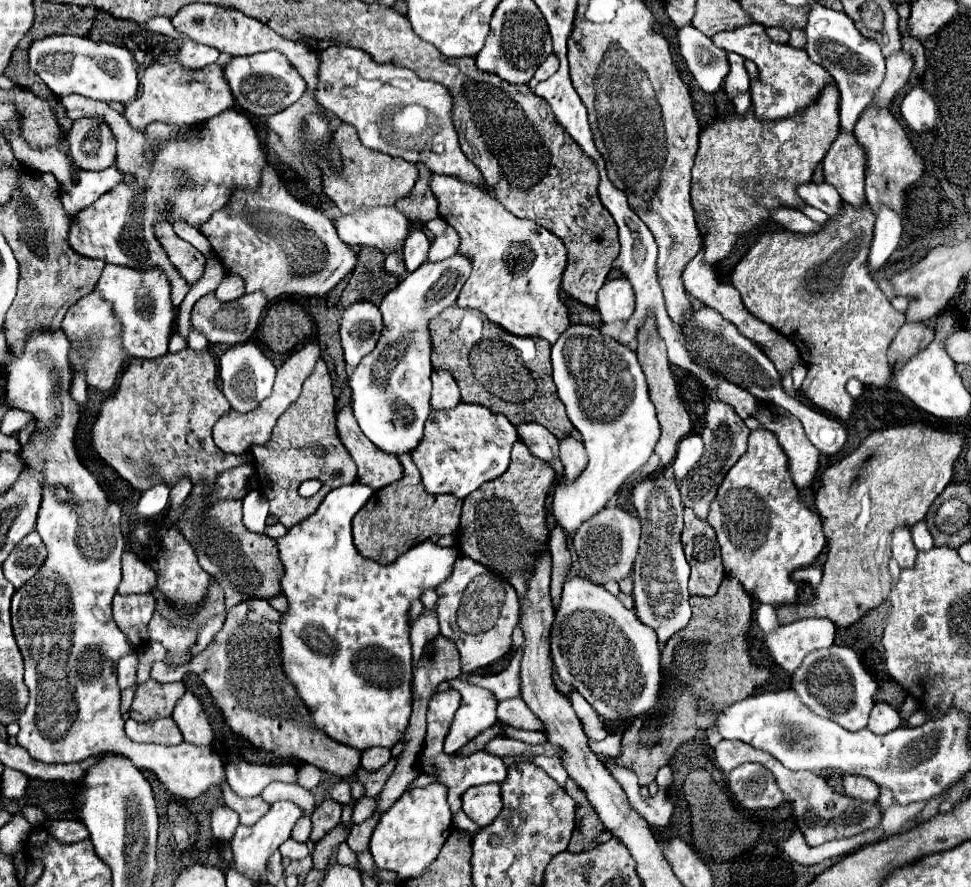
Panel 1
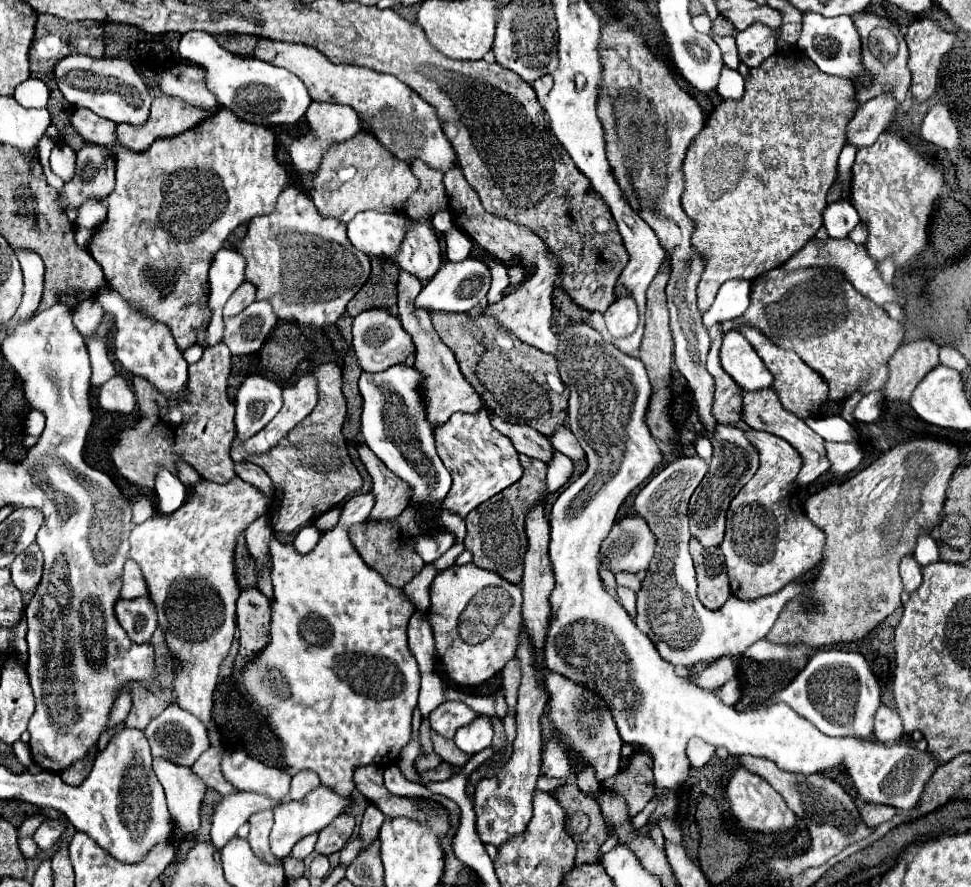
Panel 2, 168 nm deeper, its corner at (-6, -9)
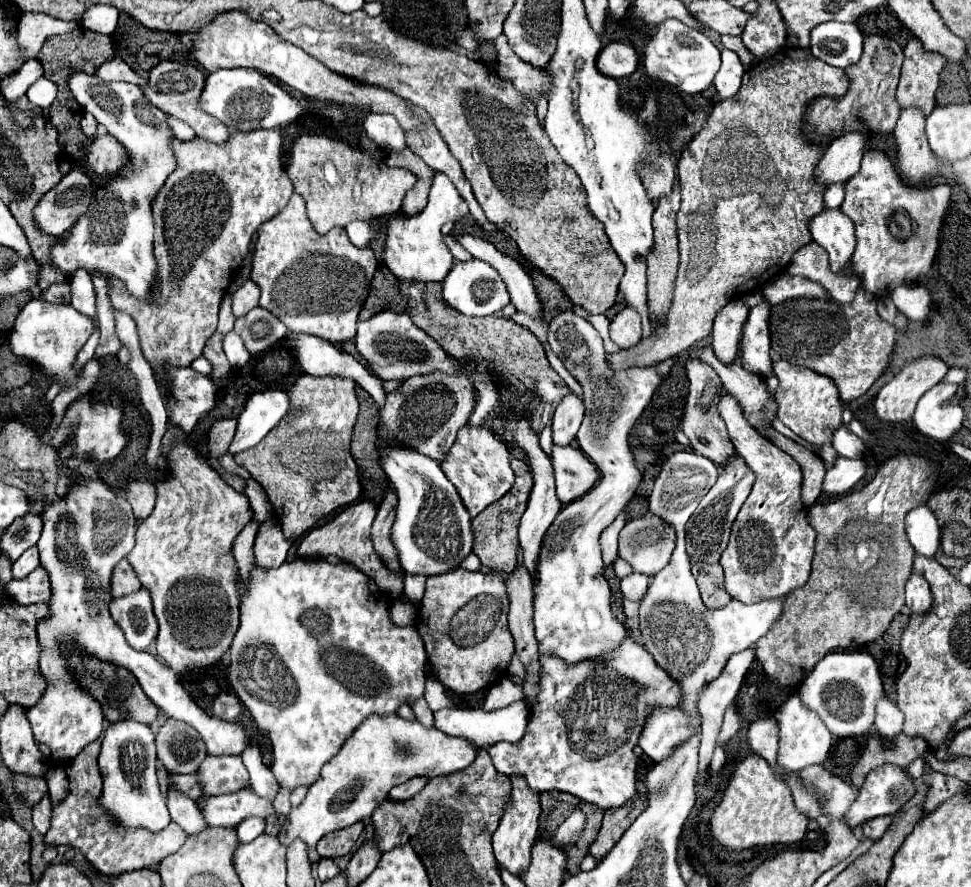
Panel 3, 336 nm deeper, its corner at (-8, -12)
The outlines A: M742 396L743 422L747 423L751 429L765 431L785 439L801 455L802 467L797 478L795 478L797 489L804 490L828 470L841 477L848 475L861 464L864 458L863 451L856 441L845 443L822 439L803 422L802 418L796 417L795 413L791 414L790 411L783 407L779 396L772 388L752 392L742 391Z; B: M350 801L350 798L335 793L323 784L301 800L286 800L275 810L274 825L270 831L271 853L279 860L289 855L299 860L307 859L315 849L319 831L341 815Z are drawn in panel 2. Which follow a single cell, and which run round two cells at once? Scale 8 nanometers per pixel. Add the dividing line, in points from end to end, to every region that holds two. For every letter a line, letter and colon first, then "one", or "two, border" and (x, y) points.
A: two, border (824, 440), (824, 451), (830, 469)
B: two, border (317, 833), (311, 832), (306, 834), (290, 850), (290, 854)

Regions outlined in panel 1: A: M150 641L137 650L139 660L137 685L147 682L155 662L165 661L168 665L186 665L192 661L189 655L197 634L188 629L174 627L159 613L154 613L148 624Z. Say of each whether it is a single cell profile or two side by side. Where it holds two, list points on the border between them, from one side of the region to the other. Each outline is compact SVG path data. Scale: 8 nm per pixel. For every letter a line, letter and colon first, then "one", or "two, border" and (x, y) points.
A: two, border (150, 641), (156, 641), (165, 648), (167, 654), (164, 660)

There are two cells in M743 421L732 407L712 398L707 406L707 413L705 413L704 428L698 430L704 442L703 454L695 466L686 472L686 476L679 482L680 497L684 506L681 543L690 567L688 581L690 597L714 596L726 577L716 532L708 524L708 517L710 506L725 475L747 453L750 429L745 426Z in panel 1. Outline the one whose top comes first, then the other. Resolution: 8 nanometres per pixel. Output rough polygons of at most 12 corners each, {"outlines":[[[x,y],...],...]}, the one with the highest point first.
{"outlines":[[[707,406],[703,454],[679,482],[682,504],[708,521],[750,429],[732,407]],[[684,508],[681,543],[690,597],[714,596],[726,577],[716,532]]]}

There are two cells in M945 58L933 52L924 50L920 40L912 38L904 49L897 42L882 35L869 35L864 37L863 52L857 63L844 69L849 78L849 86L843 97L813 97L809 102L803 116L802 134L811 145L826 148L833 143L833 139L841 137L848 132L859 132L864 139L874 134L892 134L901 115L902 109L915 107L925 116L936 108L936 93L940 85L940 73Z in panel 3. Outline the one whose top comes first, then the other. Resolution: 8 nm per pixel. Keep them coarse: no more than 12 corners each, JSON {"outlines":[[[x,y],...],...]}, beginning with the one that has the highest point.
{"outlines":[[[864,37],[843,97],[813,97],[802,134],[826,148],[892,134],[904,49]],[[912,38],[895,94],[901,109],[936,108],[945,58]]]}

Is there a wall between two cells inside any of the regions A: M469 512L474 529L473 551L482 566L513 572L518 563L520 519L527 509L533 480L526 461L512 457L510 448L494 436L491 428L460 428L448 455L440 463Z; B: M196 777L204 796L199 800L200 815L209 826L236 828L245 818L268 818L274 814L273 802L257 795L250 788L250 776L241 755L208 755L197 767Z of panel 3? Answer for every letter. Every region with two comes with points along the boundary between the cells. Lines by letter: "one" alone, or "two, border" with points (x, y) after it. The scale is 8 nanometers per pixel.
A: two, border (512, 457), (509, 461), (514, 473), (511, 487), (472, 519)
B: two, border (249, 786), (230, 793), (204, 797)

